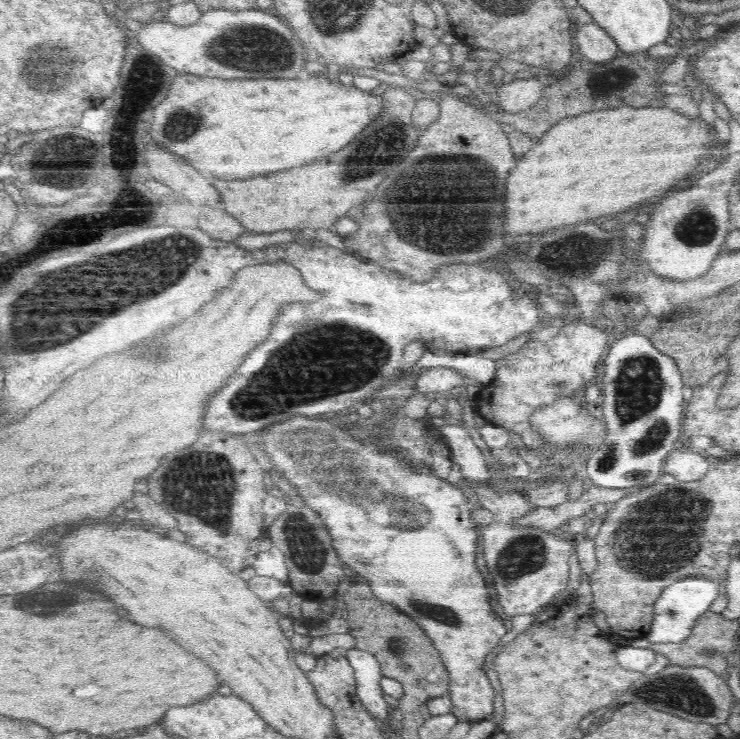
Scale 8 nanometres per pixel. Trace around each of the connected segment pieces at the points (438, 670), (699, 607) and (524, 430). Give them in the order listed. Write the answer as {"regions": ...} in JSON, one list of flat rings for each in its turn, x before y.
{"regions":[[[357,576,356,580,343,593,343,598,347,606,345,617,350,626,348,634,356,639,356,649,374,656,379,666,382,666,383,677,392,678,402,684,404,695,399,700,400,702,404,702,410,710,419,710,421,705,427,704,431,699,450,694,450,675,440,659,440,654,426,632,416,624,416,621,412,620,412,617,408,617,396,609,394,605,376,599,368,580,364,577]],[[692,576,672,584,672,588,666,588,662,592,662,596,658,598,658,604,654,604,654,618,646,637,650,643,682,643,690,637,696,620,704,612,709,611,711,604,722,593,722,584,711,581,705,576]],[[580,319,578,322,570,322,568,325,564,327,560,327,559,332,556,336,552,337,549,341,529,341,525,343,516,353,508,354,506,356,501,356,500,359,495,361,495,375,494,378,486,385,484,388,475,389,472,393,472,400,474,402,474,412,486,421,492,423,494,422,496,425,502,425,509,432,517,434,525,444,525,447,529,449,528,452,534,453,539,452,540,448,546,444,544,442,544,438,540,436,540,434,534,431,534,427,532,427,532,423,530,423,530,416,534,414,534,410,538,410,538,408,542,406,546,406,546,404,552,404,558,396,567,396,567,398,574,398,574,394,582,394,582,391,585,389,584,386,586,384,591,384,594,381,595,373,596,373,596,365,598,364,600,358,604,358,608,346,611,343,613,338,612,333,608,331,606,328,604,330,600,330,601,327,598,327,598,330,594,328,594,325,590,324,588,326,587,323,584,323,586,319]]]}

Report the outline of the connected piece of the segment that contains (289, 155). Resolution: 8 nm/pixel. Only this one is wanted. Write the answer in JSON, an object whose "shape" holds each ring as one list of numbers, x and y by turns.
{"shape":[[180,74,174,78,168,96,154,108,154,112,156,114,148,132,150,138,168,148,168,152,184,156,198,170,206,170,216,178,238,180,302,166,344,148,384,112,384,97,362,92,354,86,348,90,348,86,340,84,338,80,330,82,324,76,314,76,308,80,222,80]]}

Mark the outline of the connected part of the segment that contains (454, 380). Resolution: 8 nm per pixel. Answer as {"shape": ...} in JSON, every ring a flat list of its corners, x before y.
{"shape":[[436,366,424,368,417,375,416,391,428,396,435,392,446,392,455,386,463,387,465,376,458,370,448,367]]}

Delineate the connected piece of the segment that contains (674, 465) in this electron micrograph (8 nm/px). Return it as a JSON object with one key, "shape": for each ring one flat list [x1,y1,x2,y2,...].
{"shape":[[689,447,683,452,672,451,663,463,663,471,682,482,701,479,706,474,708,467,709,461]]}

